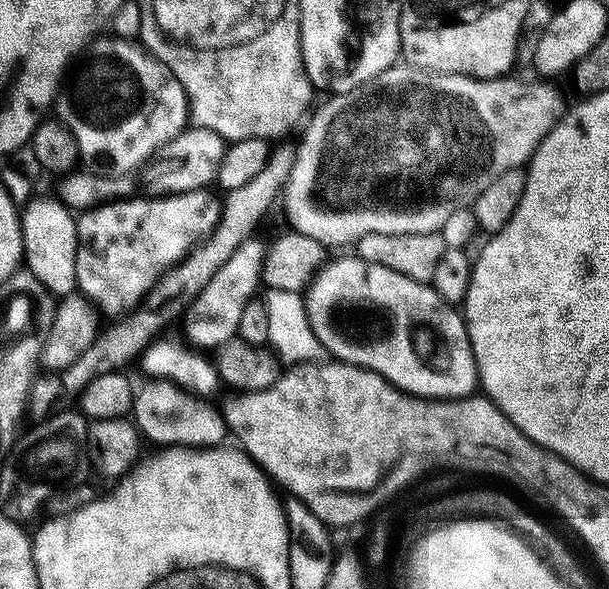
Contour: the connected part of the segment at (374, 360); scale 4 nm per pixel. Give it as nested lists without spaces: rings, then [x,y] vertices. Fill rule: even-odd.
[[[351,257],[329,262],[305,292],[304,298],[310,324],[322,342],[323,352],[330,354],[331,351],[337,362],[374,371],[399,391],[417,395],[419,399],[457,401],[475,394],[479,386],[478,366],[474,363],[465,318],[459,312],[457,315],[454,312],[457,310],[444,302],[431,284],[412,281],[412,277],[384,269],[384,265],[372,265]]]

